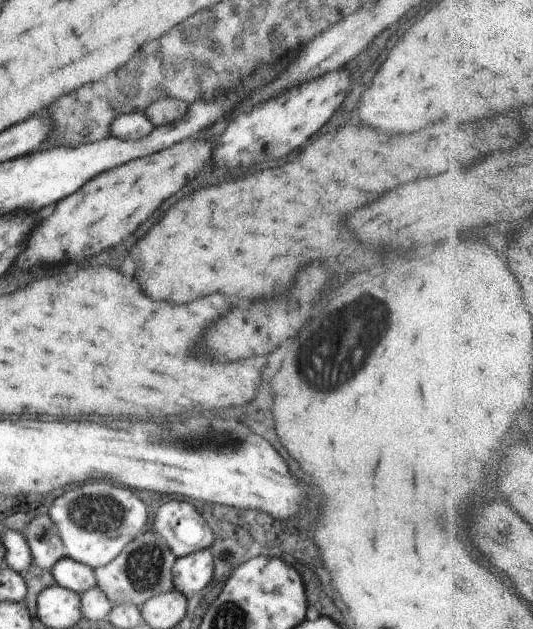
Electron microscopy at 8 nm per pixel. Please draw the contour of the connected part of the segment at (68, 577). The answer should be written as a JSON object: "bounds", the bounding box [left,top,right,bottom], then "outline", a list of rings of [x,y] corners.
{"bounds":[51,556,97,595],"outline":[[[67,556],[57,561],[51,571],[54,581],[59,586],[78,595],[97,586],[94,569]]]}

